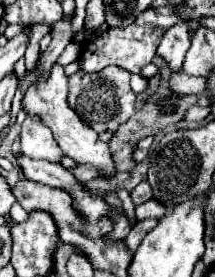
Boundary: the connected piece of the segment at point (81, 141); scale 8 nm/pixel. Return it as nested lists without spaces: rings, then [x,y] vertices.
[[[55,64],[51,74],[41,84],[29,88],[23,96],[23,106],[25,106],[27,114],[39,116],[43,120],[43,124],[49,124],[49,128],[51,128],[51,132],[53,132],[53,136],[65,156],[73,158],[77,164],[91,164],[93,168],[97,168],[99,178],[105,178],[105,180],[115,178],[117,168],[111,158],[109,146],[99,140],[97,132],[91,126],[87,126],[67,102],[67,76],[63,72],[63,66]]]

